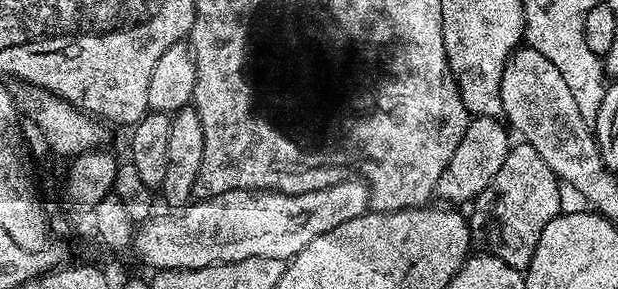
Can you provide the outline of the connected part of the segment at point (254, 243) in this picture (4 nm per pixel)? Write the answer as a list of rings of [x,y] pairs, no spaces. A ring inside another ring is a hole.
[[[350,177],[354,179],[342,179],[339,183],[334,183],[331,187],[322,187],[311,189],[308,191],[301,191],[299,195],[288,195],[280,191],[225,191],[219,195],[214,195],[211,199],[198,199],[191,202],[189,205],[183,206],[177,213],[170,213],[174,215],[158,215],[145,220],[141,224],[142,227],[133,232],[132,250],[147,263],[148,266],[154,267],[158,271],[199,271],[205,267],[214,267],[218,263],[235,263],[236,261],[244,261],[248,257],[268,257],[269,259],[281,259],[289,261],[294,256],[300,253],[300,249],[304,249],[304,245],[308,245],[308,241],[316,241],[316,237],[320,237],[324,233],[328,233],[336,225],[340,225],[344,221],[352,221],[352,217],[360,217],[367,214],[370,207],[370,189],[365,182],[358,177]]]

